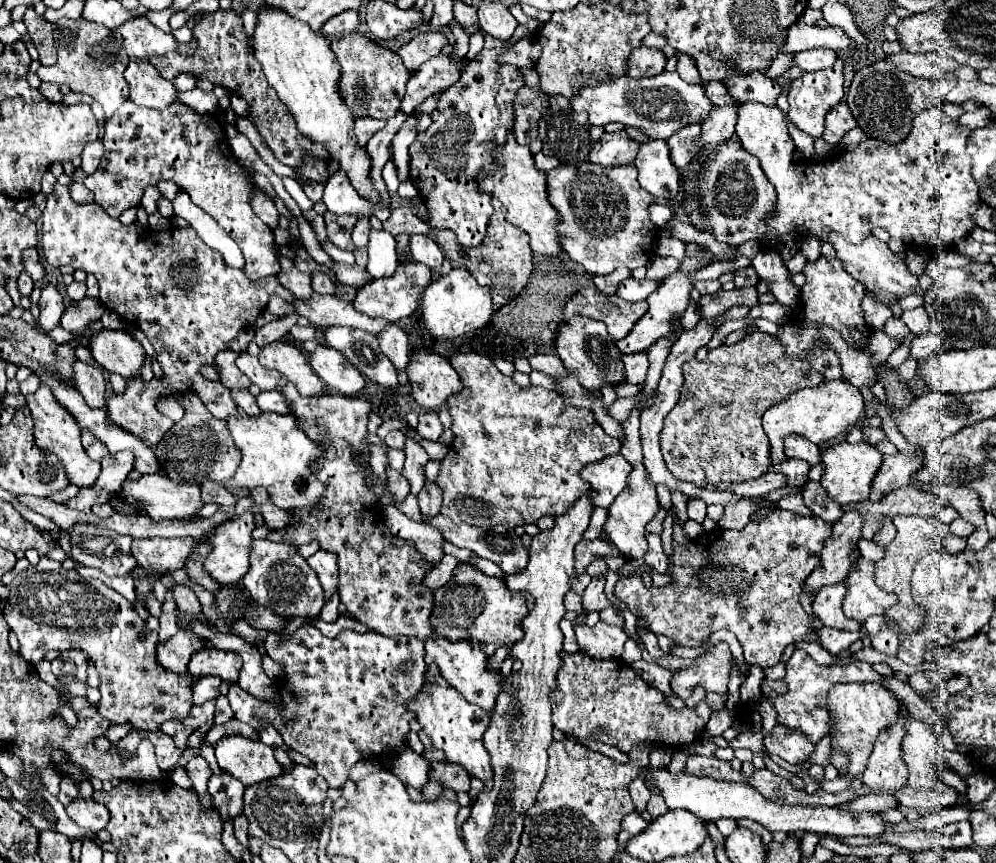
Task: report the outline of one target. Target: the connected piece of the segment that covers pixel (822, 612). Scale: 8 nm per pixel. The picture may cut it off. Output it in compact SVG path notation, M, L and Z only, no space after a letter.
M843 581L837 585L821 587L813 601L813 615L817 615L825 627L833 627L839 631L861 631L861 623L849 619L841 611L843 601Z

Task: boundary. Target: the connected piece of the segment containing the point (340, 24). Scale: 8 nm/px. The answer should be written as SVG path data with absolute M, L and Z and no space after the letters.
M345 11L337 17L331 17L321 33L327 37L327 39L339 39L343 35L349 35L349 33L355 33L359 27L359 13L357 11Z

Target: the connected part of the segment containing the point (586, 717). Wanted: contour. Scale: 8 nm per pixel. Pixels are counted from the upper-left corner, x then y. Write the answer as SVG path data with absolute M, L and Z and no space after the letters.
M563 653L563 665L557 675L557 687L551 691L553 725L567 737L579 741L597 741L629 753L639 743L685 747L699 739L711 709L701 701L695 709L673 709L663 703L657 687L643 683L623 659L595 661L587 653Z

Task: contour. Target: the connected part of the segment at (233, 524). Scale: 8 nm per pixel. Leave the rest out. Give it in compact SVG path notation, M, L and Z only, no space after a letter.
M243 513L239 517L233 517L227 523L217 525L205 539L199 543L209 543L211 551L205 557L205 573L211 579L217 579L217 583L239 583L249 569L249 545L251 545L251 531L253 531L253 513Z

